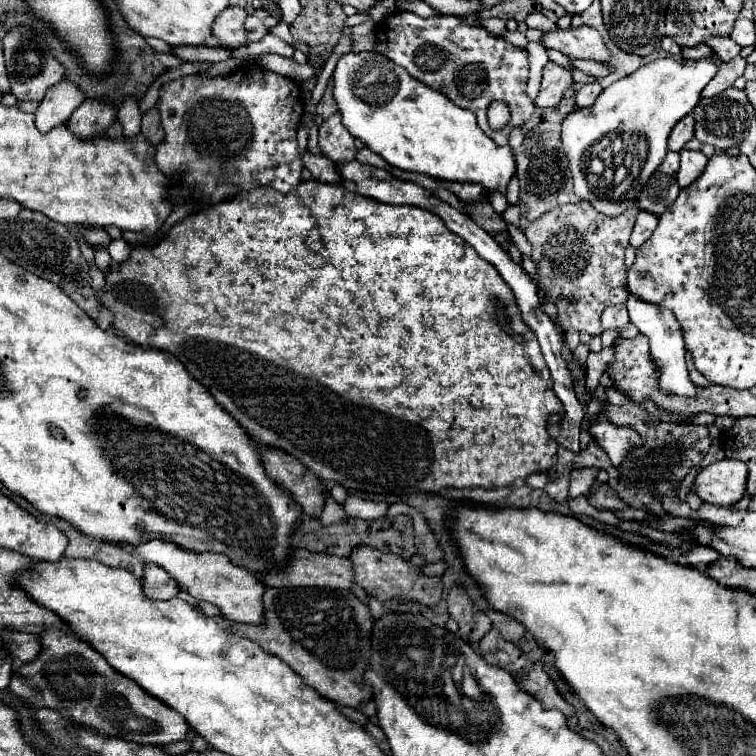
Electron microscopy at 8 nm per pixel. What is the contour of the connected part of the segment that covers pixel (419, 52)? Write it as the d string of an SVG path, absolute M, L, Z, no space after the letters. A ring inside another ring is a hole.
M398 11L390 15L376 27L374 35L374 53L388 57L396 65L404 67L414 79L440 91L458 107L472 111L482 131L498 145L508 145L510 131L530 119L534 103L524 93L528 81L526 49L520 49L502 37L490 35L480 25L470 25L460 17L438 15L424 19L412 11ZM492 101L504 101L510 109L510 121L500 131L490 129L486 119L486 111Z

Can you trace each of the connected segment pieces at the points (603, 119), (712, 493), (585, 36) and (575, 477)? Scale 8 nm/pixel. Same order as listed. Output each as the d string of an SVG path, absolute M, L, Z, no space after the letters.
M672 57L656 59L648 65L642 65L634 73L624 79L614 81L604 93L596 99L596 103L588 109L576 109L562 123L562 143L566 149L566 157L570 161L570 171L574 177L574 193L594 205L600 213L616 217L624 213L630 203L636 203L636 197L642 185L650 179L656 167L666 157L666 141L672 127L686 117L700 101L702 89L710 83L710 79L718 73L718 57L706 59L684 59L676 61Z
M722 459L704 467L698 473L694 481L694 489L704 503L728 507L744 497L746 477L748 477L748 469L742 461Z
M582 25L578 29L568 29L568 31L554 31L554 33L544 33L544 47L558 49L566 53L568 57L576 59L592 59L598 63L610 63L610 53L608 47L604 45L600 33L594 27Z
M572 469L570 471L570 497L588 495L592 483L596 481L598 469Z

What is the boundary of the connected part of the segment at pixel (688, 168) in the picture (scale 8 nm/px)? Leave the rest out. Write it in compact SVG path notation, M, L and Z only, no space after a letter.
M686 149L680 151L680 155L682 155L682 163L680 163L676 181L684 189L702 175L702 171L708 163L708 157L702 151L686 151Z

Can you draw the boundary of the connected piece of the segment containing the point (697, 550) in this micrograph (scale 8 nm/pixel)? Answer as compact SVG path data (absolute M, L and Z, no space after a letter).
M692 545L688 551L684 551L684 557L690 565L710 565L714 559L718 559L718 551L704 545Z

